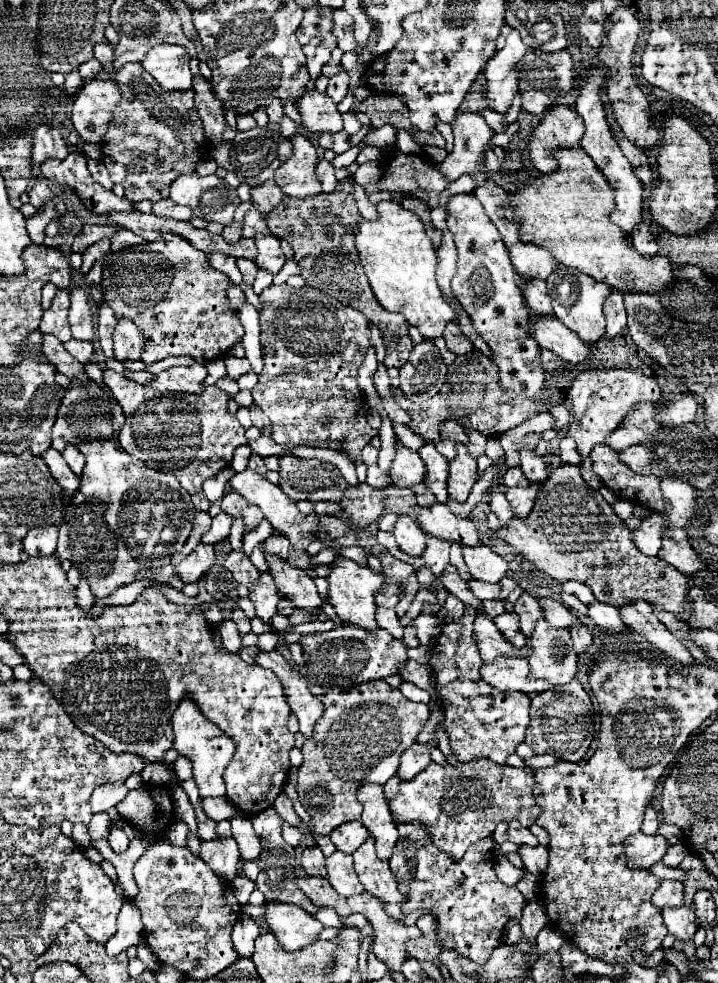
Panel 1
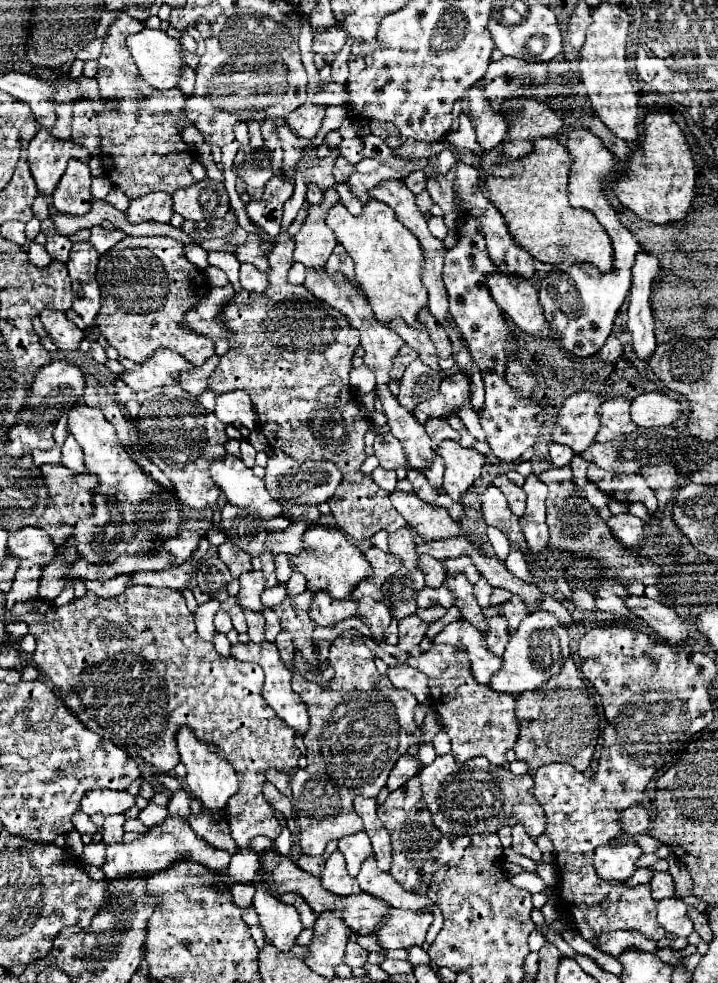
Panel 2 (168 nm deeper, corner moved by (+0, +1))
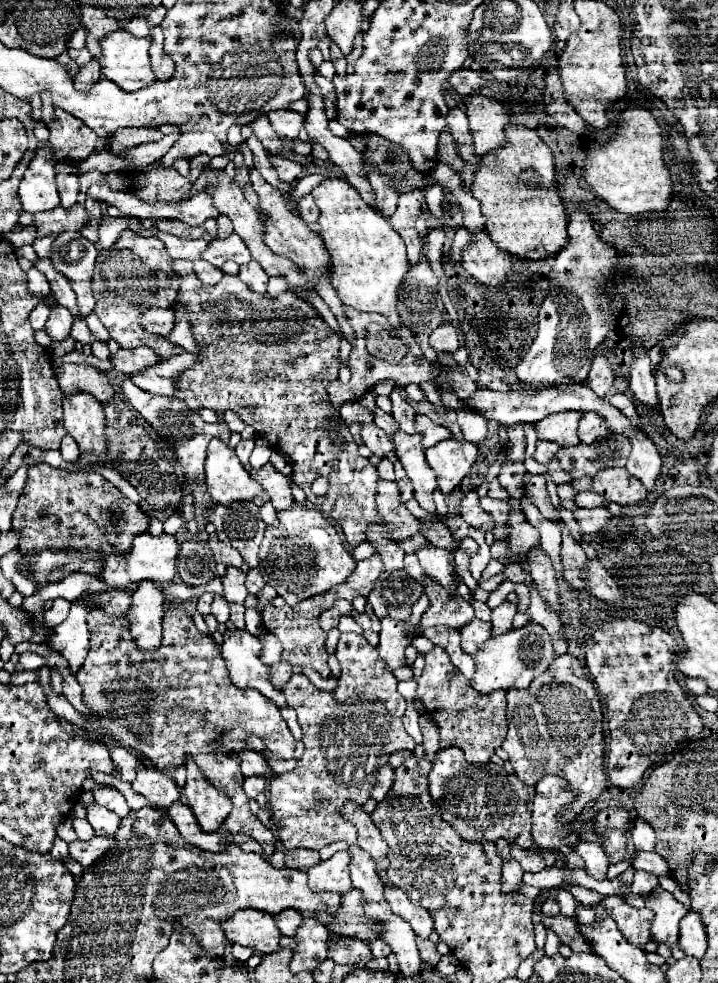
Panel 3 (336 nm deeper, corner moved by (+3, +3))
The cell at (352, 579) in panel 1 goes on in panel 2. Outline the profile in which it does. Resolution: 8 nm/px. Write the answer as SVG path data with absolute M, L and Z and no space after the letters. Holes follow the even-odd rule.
M311 524L303 534L303 550L297 556L289 556L293 572L301 572L307 580L307 590L311 592L327 592L335 600L351 598L353 588L369 578L373 572L365 556L359 552L357 546L353 546L345 534L335 526L323 526L323 524Z

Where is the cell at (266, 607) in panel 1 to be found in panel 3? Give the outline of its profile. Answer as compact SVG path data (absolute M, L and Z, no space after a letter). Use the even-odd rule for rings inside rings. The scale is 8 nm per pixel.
M228 568L222 584L224 584L224 598L228 602L244 604L244 598L248 596L248 590L246 590L246 572L242 572L240 568Z

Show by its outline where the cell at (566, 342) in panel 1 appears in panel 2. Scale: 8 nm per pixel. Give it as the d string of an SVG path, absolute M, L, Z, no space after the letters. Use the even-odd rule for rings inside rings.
M493 272L485 274L487 288L497 302L497 306L525 332L529 334L543 334L557 340L551 326L547 324L545 316L541 314L541 304L537 298L537 290L533 284L521 276Z

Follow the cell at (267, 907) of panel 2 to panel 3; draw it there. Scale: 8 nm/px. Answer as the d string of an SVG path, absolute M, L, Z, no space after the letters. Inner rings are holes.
M244 908L234 912L226 922L222 922L224 934L242 946L250 946L262 954L276 952L280 948L282 934L278 932L274 916L254 908Z

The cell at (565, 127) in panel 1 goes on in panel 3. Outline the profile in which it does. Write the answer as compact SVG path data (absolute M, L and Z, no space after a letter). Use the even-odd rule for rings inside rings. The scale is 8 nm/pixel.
M478 94L466 96L462 98L462 102L468 108L470 130L474 136L478 156L492 152L494 148L500 148L502 144L506 144L504 128L512 124L514 112L504 102L478 96Z

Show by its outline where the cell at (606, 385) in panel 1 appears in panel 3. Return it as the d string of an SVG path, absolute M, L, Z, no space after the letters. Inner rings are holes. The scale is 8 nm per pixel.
M570 410L570 412L558 412L558 414L550 414L546 418L542 418L540 422L536 422L536 432L540 440L550 440L556 442L560 446L574 446L578 444L578 424L580 424L582 412L578 410Z

